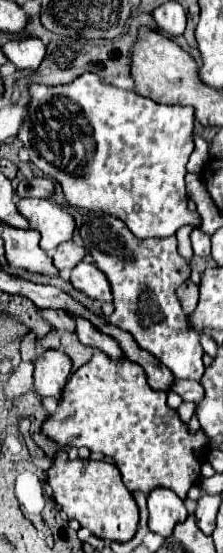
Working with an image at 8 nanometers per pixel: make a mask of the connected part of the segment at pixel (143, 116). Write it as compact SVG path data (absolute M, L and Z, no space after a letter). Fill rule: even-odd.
M84 73L70 85L32 85L28 117L18 139L30 153L30 161L62 187L72 207L102 211L122 219L128 229L140 237L170 237L182 225L200 225L200 217L188 211L184 189L186 163L194 151L194 111L180 105L162 105L138 93L122 91L100 81L94 73Z

